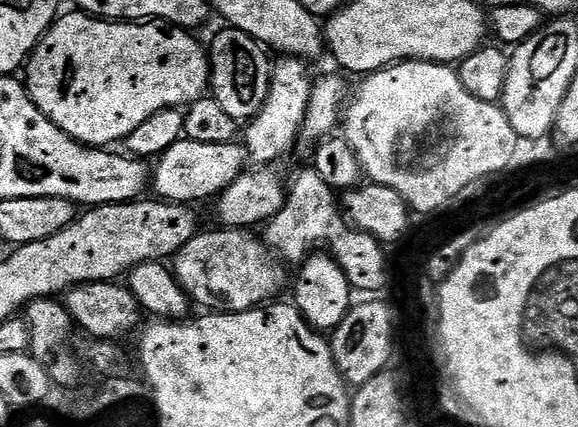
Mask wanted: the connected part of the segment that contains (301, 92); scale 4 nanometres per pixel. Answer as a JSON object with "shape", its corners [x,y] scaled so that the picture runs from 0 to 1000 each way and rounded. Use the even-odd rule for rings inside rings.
{"shape":[[[493,133],[483,136],[484,145],[472,150],[471,159],[471,192],[464,206],[464,220],[457,234],[457,246],[443,262],[443,272],[434,276],[427,286],[426,300],[420,304],[419,326],[422,316],[422,330],[419,328],[420,347],[426,351],[427,365],[443,375],[443,382],[478,382],[483,368],[491,368],[503,354],[510,340],[516,340],[516,323],[519,316],[519,297],[526,286],[526,269],[529,265],[529,251],[536,237],[536,222],[540,220],[540,201],[543,197],[543,180],[533,173],[533,162],[524,141],[516,133]]]}

